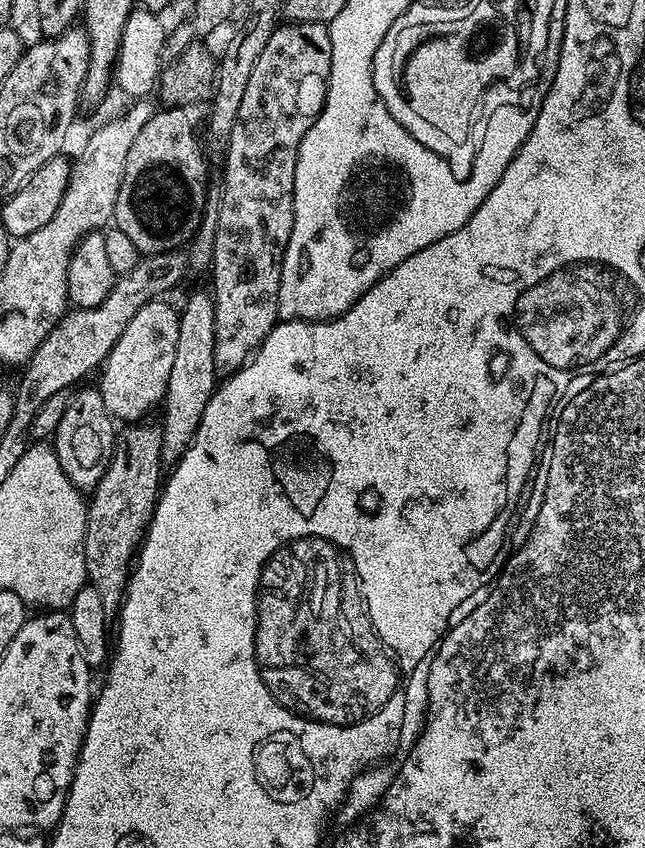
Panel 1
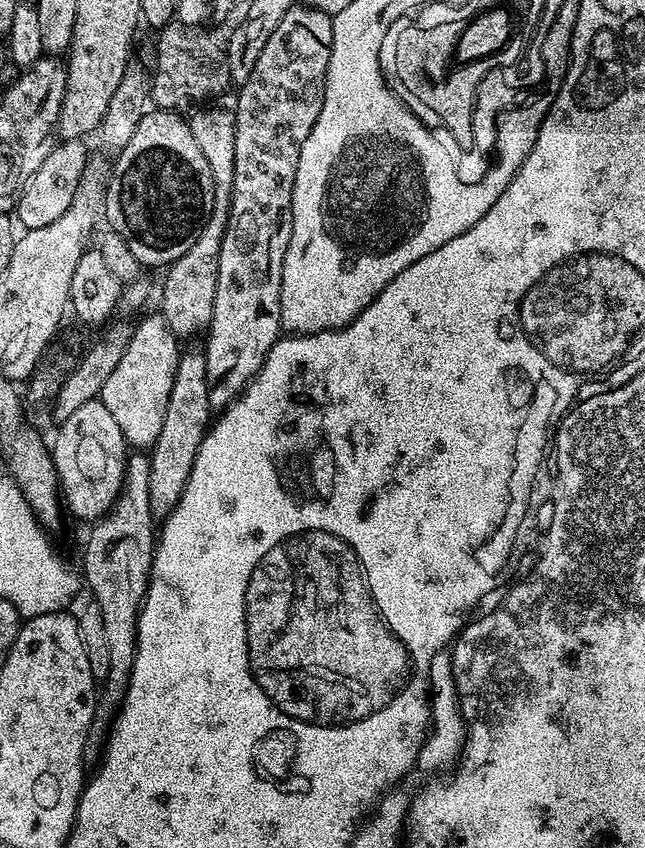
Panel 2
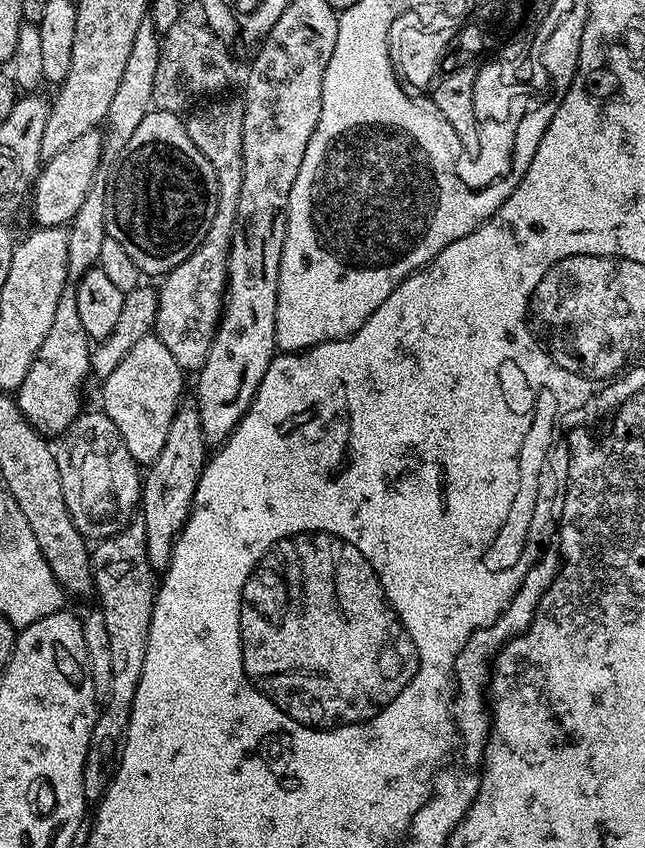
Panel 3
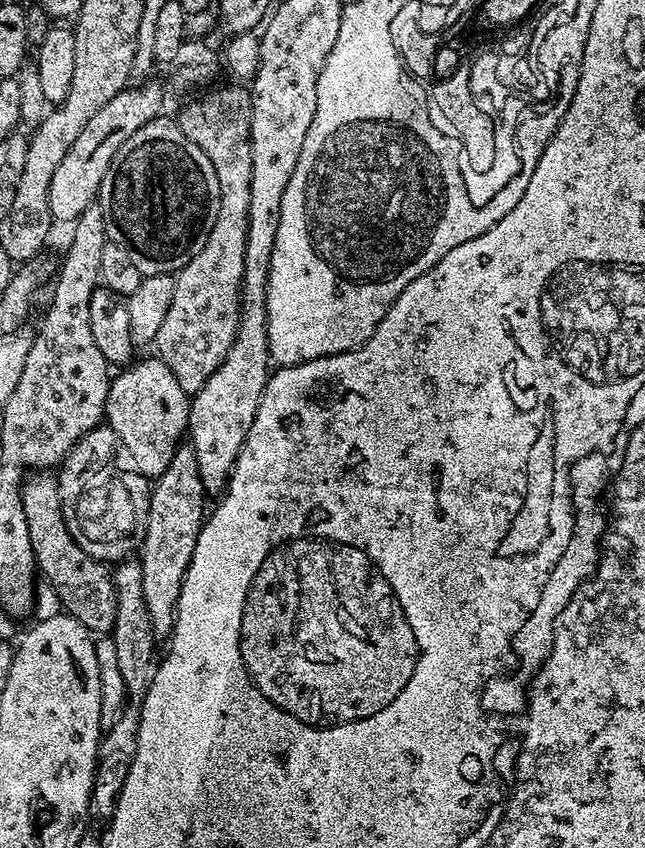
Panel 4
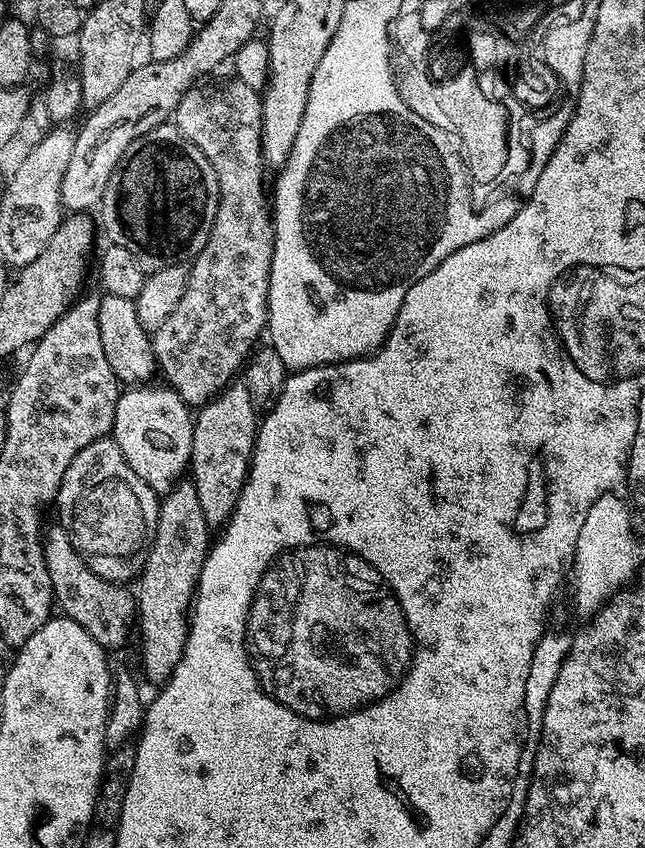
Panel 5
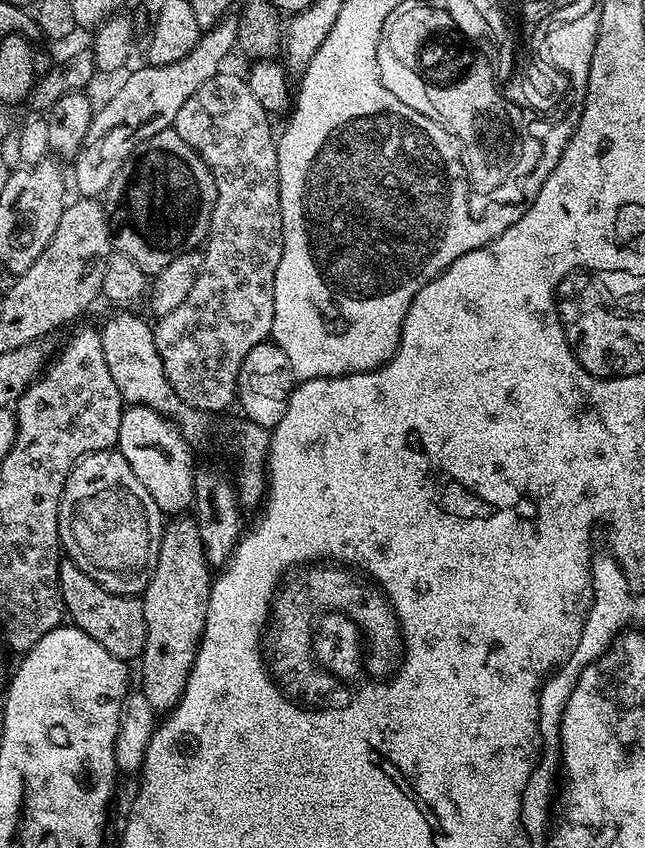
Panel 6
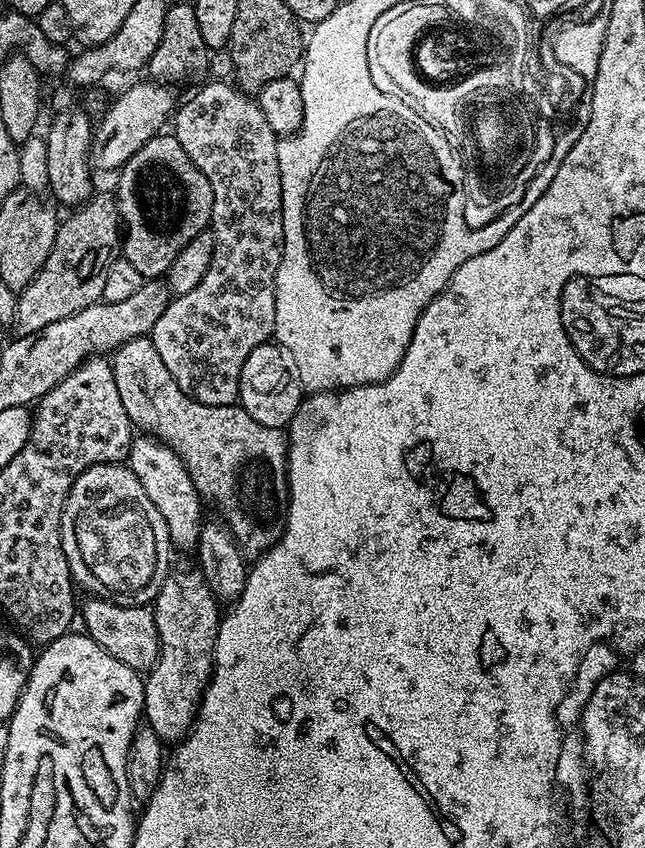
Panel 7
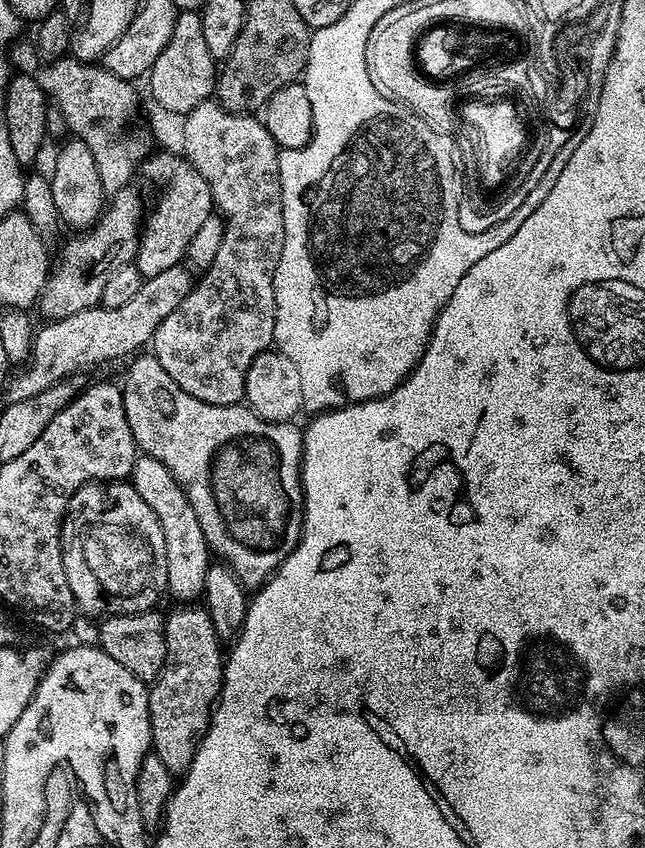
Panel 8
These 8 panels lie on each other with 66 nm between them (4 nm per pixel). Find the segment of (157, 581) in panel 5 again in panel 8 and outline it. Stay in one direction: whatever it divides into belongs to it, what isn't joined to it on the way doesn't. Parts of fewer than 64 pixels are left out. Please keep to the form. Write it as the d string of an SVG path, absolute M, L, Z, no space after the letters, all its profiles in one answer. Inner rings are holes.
M176 606L172 613L164 616L164 633L166 662L148 688L152 731L151 751L158 758L162 758L166 770L174 774L183 774L190 766L201 738L208 733L208 725L212 723L212 710L216 707L216 701L220 699L220 687L224 681L226 656L223 651L220 653L222 647L220 635L214 630L214 622L210 622L208 609L203 606Z

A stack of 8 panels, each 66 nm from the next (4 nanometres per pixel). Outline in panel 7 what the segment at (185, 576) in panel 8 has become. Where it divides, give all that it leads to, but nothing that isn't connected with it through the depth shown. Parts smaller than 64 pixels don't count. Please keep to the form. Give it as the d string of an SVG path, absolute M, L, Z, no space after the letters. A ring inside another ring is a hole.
M140 434L133 439L126 463L138 478L138 482L142 482L142 490L146 490L150 502L158 506L158 514L166 518L166 530L172 539L173 549L195 549L200 537L202 501L182 458L178 458L178 454L174 454L170 446L166 446L156 437Z

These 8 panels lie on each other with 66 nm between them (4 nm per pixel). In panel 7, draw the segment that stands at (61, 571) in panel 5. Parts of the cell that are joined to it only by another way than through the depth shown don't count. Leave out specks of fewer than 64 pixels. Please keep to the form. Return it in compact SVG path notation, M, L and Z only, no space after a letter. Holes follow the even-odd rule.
M89 597L80 608L80 620L84 622L85 633L106 650L118 662L130 666L135 672L144 674L154 666L158 656L158 626L154 626L154 614L151 607L122 606L109 600Z

